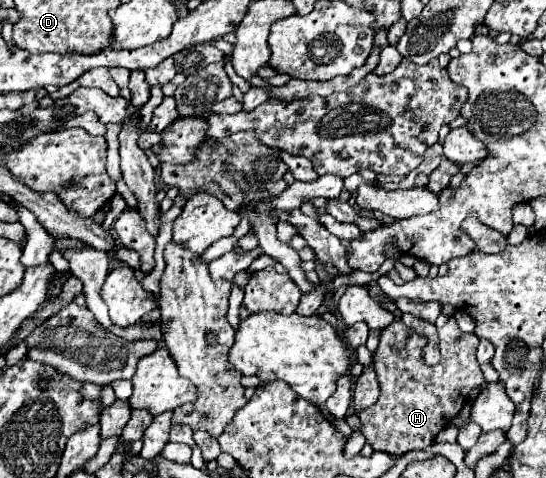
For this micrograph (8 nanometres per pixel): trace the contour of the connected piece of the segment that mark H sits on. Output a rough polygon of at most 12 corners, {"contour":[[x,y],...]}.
{"contour":[[436,319],[442,359],[394,321],[372,357],[366,443],[426,449],[484,383],[478,337]]}

